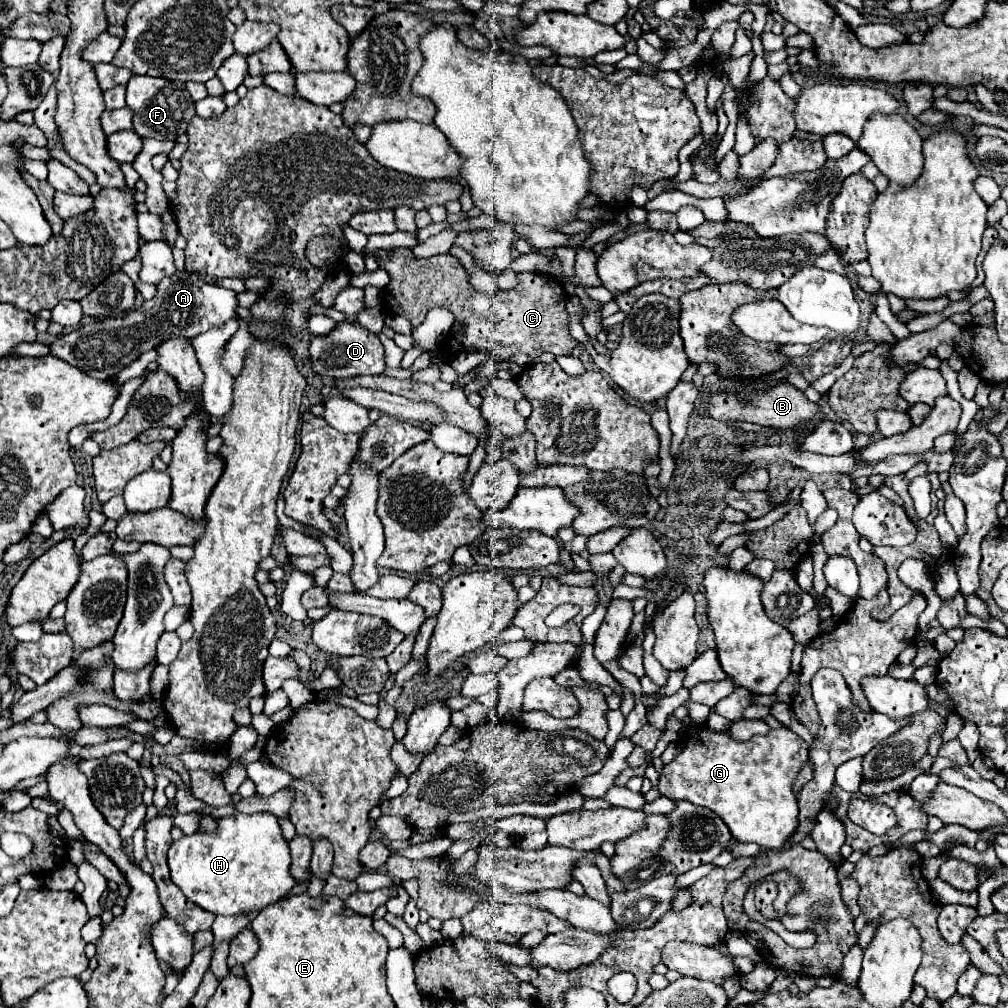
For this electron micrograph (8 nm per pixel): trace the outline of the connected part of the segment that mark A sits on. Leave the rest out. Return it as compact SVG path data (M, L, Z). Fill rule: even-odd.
M177 271L175 275L165 277L157 285L157 295L153 299L145 301L139 309L133 309L129 315L99 319L71 333L59 335L49 345L49 355L59 357L61 361L81 369L89 377L103 381L113 379L141 353L157 347L161 339L173 339L173 335L193 339L195 335L201 335L213 327L221 327L229 319L235 319L235 295L237 293L231 289L207 283L197 273Z

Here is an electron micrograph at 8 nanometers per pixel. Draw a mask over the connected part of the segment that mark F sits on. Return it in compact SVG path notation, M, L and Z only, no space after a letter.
M133 75L127 83L127 107L133 111L133 127L141 137L171 139L187 131L191 117L195 117L195 103L181 81L169 81L161 77Z

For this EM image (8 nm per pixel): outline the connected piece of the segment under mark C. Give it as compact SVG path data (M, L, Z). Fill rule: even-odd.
M389 249L389 257L381 259L377 255L379 267L387 271L389 285L385 287L385 299L387 299L387 311L393 315L403 315L411 321L411 325L421 325L427 311L433 307L449 309L457 323L465 323L465 331L453 331L447 347L463 345L463 351L495 351L499 349L501 357L511 357L513 353L553 353L553 355L569 355L571 349L577 345L577 341L571 337L567 327L567 311L565 311L565 289L555 277L547 277L541 273L521 273L519 285L511 291L499 291L495 297L477 293L469 285L467 271L453 255L435 255L435 257L423 257L417 259L411 249Z

